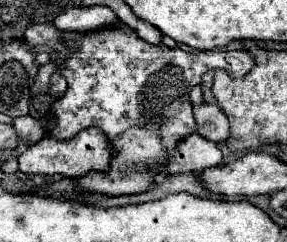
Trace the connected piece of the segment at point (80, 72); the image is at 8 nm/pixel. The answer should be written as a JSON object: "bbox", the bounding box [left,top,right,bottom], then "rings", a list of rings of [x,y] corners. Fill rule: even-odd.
{"bbox":[50,23,254,195],"rings":[[[124,23],[88,35],[64,33],[64,45],[72,49],[72,57],[64,65],[58,59],[58,67],[68,81],[68,95],[54,101],[50,109],[58,119],[50,135],[72,139],[86,127],[100,127],[108,135],[118,149],[110,169],[74,179],[82,189],[104,195],[140,193],[158,181],[160,171],[156,171],[156,165],[174,153],[176,143],[184,135],[196,131],[192,103],[186,93],[200,83],[206,71],[224,69],[238,79],[254,67],[254,57],[248,51],[182,51],[150,45]]]}

